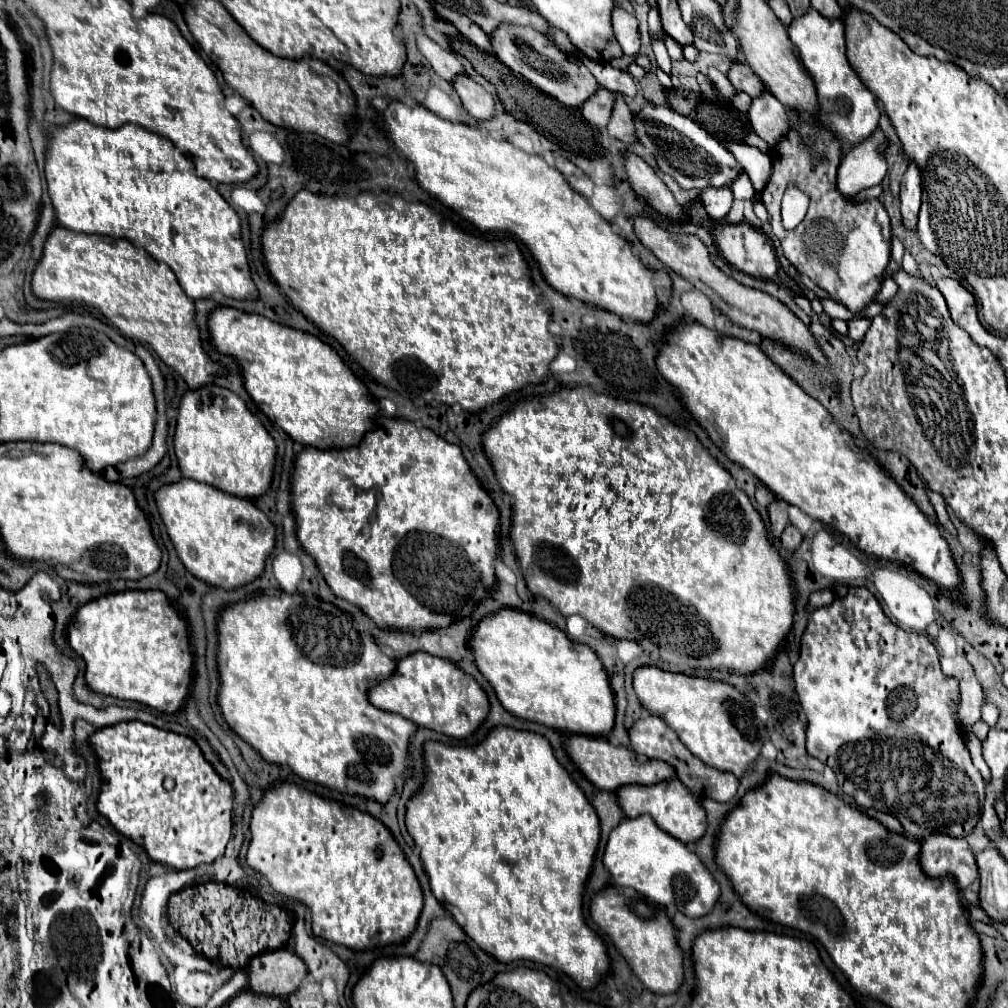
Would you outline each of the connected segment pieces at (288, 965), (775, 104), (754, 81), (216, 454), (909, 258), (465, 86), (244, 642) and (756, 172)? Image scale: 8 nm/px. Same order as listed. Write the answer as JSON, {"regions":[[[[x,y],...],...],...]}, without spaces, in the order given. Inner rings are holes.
{"regions":[[[[275,949],[255,955],[249,963],[249,989],[263,995],[287,997],[293,993],[307,975],[307,965],[297,953]]],[[[765,91],[761,99],[753,99],[749,119],[753,131],[769,145],[777,143],[777,139],[785,137],[785,131],[789,131],[789,111],[769,91]]],[[[733,63],[729,73],[727,73],[727,77],[735,85],[737,91],[747,93],[749,97],[759,97],[765,91],[765,85],[761,83],[761,79],[745,63]]],[[[209,385],[183,395],[175,431],[175,453],[187,479],[207,483],[241,499],[257,499],[271,487],[277,445],[239,395],[225,387]]],[[[906,248],[902,268],[910,275],[915,275],[916,277],[922,277],[918,268],[918,263]]],[[[457,77],[453,81],[455,91],[461,97],[463,107],[469,111],[469,115],[473,115],[475,119],[493,119],[497,113],[497,105],[499,99],[495,95],[491,95],[487,89],[483,89],[481,85],[477,85],[473,79],[469,77]]],[[[281,593],[281,595],[259,595],[253,597],[245,603],[235,603],[229,605],[221,617],[219,617],[219,647],[217,647],[217,663],[219,663],[219,677],[221,677],[221,689],[219,689],[219,707],[223,711],[225,721],[229,723],[229,727],[241,735],[241,739],[245,739],[259,755],[263,761],[267,763],[275,763],[275,765],[287,765],[289,769],[293,769],[293,773],[297,773],[299,777],[303,777],[305,781],[323,785],[327,789],[335,789],[343,795],[361,795],[367,799],[375,799],[379,803],[387,803],[391,799],[391,795],[395,793],[395,779],[407,779],[413,777],[413,771],[409,767],[409,743],[411,737],[415,735],[415,731],[419,729],[415,723],[411,723],[409,719],[401,717],[401,715],[393,715],[393,713],[385,713],[377,707],[373,707],[367,699],[369,689],[373,689],[375,685],[379,685],[381,681],[385,681],[385,677],[389,677],[395,667],[397,661],[389,659],[387,655],[383,655],[375,643],[375,639],[365,633],[353,617],[349,617],[345,611],[341,611],[339,607],[317,599],[313,595],[289,595],[289,593]]],[[[725,143],[725,147],[729,147],[735,155],[735,159],[739,159],[739,163],[745,167],[745,173],[749,175],[755,191],[761,191],[761,187],[767,183],[769,179],[769,171],[771,171],[771,159],[769,155],[761,153],[755,147],[743,145],[743,143]]]]}

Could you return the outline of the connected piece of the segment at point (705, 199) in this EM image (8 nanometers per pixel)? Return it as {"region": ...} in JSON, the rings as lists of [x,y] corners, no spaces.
{"region":[[[709,187],[701,193],[701,203],[705,205],[705,209],[713,221],[721,221],[721,219],[725,219],[725,215],[731,209],[733,193],[729,187],[719,187],[719,189]]]}

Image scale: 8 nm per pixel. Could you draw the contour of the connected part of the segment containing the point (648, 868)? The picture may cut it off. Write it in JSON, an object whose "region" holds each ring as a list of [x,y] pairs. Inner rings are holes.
{"region":[[[651,815],[623,819],[609,835],[603,863],[615,885],[633,887],[655,903],[673,905],[691,917],[707,915],[721,895],[719,883],[701,859],[685,843],[659,829]]]}

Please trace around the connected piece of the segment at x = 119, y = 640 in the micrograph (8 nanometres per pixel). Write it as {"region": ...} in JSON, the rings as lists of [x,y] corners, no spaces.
{"region":[[[121,591],[83,605],[67,631],[69,645],[87,663],[85,679],[101,695],[175,713],[191,685],[193,651],[185,619],[161,591]]]}

